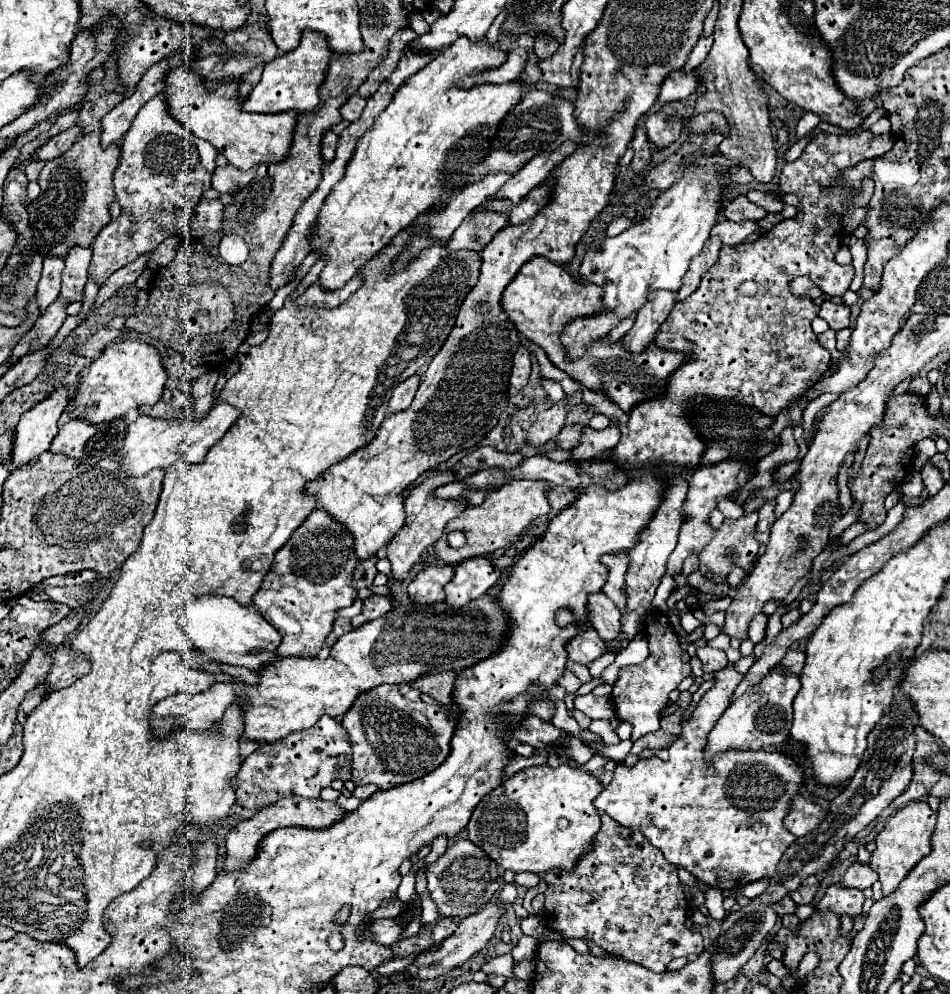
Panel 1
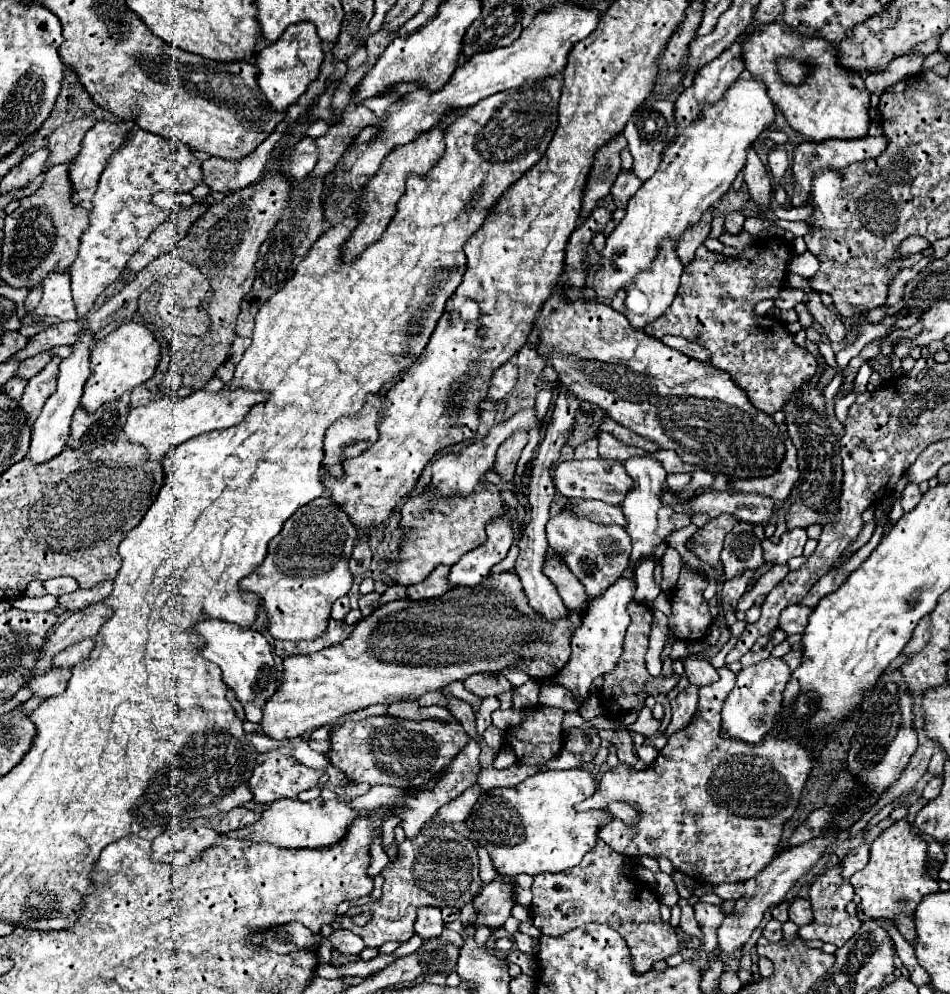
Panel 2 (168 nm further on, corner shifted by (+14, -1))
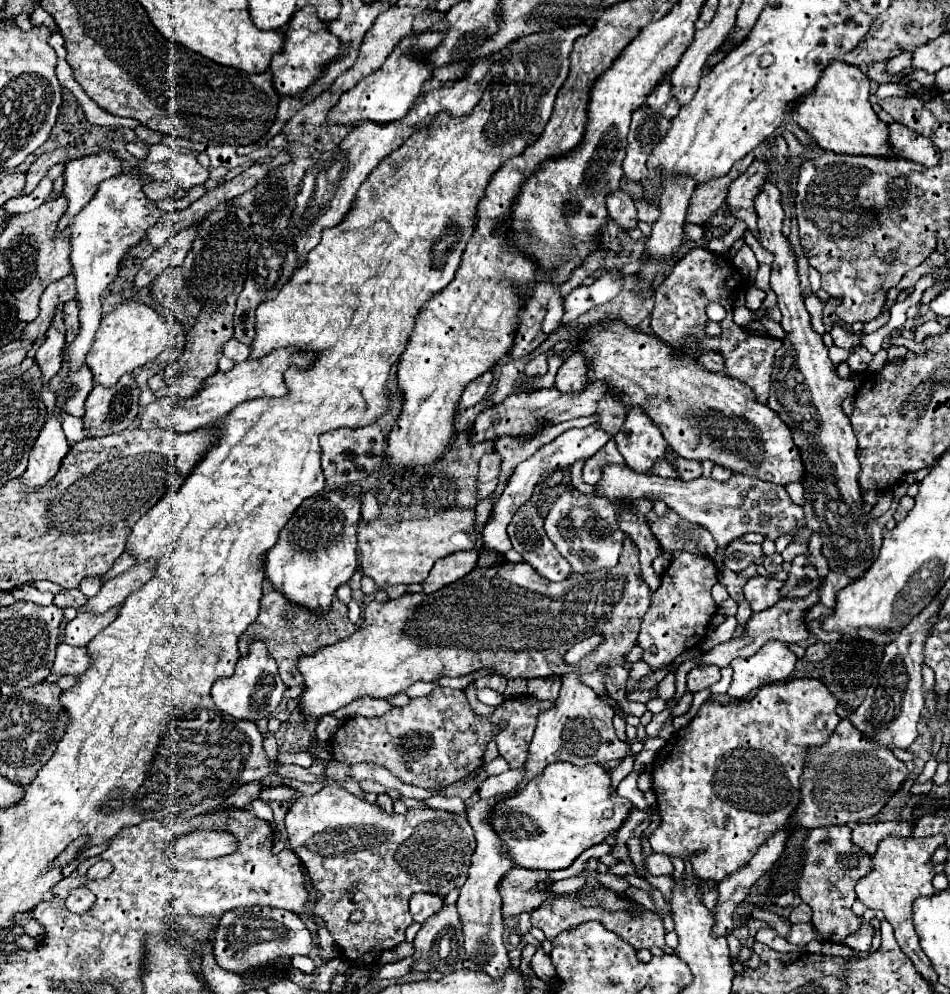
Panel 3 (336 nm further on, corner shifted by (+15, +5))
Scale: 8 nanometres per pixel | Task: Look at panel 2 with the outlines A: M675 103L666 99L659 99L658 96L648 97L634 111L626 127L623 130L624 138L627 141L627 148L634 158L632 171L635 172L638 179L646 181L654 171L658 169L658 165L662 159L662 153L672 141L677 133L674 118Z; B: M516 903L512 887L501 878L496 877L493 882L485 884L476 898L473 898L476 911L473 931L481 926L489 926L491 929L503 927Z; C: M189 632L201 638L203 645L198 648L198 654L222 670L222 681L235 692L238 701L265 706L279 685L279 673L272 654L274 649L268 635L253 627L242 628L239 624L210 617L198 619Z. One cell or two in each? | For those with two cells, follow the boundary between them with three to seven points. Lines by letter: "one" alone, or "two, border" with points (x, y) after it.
A: one
B: one
C: one

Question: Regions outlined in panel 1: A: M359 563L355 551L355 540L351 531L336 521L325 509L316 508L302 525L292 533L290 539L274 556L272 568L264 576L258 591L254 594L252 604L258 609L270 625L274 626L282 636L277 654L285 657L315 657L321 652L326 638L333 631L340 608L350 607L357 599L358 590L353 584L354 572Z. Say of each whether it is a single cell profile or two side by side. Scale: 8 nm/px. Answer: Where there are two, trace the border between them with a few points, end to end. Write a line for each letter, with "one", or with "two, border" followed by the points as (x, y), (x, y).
A: one

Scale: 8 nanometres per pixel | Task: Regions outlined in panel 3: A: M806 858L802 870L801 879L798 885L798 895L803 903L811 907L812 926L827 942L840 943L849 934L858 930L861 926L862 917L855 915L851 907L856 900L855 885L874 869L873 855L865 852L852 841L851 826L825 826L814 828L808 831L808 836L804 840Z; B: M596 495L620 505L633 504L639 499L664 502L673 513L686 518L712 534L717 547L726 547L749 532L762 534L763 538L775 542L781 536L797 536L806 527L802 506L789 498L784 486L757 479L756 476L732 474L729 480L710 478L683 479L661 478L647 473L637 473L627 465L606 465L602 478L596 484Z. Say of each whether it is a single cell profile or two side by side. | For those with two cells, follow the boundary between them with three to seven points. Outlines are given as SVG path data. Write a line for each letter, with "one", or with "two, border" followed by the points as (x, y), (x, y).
A: one
B: one

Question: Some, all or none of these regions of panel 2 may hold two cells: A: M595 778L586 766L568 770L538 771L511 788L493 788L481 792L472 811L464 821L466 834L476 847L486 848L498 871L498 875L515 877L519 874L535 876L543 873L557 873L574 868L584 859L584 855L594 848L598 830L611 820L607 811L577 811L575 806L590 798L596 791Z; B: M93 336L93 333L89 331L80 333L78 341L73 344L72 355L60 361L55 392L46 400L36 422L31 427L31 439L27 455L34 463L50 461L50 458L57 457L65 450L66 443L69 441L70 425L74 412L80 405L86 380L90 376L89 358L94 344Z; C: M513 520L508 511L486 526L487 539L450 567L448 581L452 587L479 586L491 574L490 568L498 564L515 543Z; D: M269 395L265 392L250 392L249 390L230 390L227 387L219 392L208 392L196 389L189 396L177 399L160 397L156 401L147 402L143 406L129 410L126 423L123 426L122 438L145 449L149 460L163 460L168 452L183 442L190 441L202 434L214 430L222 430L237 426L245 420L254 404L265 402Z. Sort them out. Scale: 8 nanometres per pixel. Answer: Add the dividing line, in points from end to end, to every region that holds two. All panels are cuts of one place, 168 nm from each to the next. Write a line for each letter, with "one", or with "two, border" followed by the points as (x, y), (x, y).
A: one
B: one
C: one
D: one

